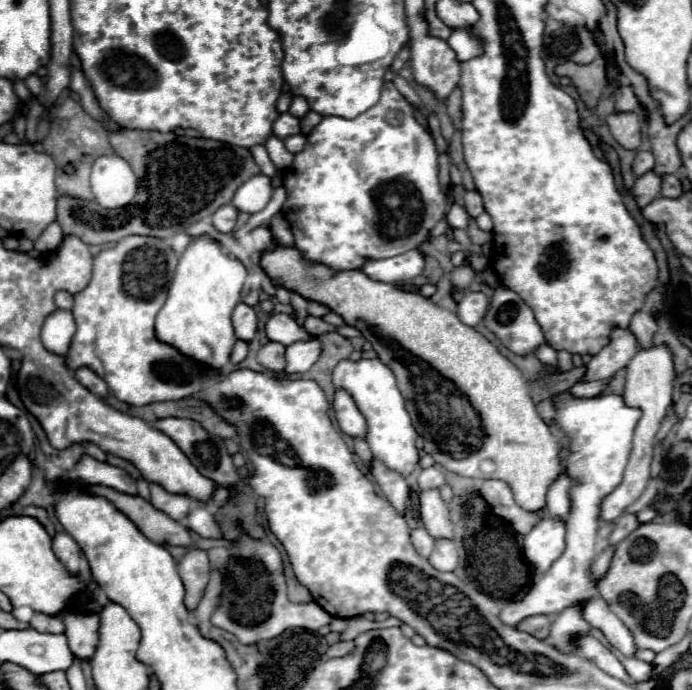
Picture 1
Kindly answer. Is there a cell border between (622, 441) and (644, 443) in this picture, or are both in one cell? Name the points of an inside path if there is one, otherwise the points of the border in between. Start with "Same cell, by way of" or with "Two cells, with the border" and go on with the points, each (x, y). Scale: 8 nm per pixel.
Two cells, with the border (607, 494), (610, 494), (624, 478), (624, 471), (626, 470), (633, 447), (635, 426), (641, 417), (640, 410), (628, 407), (623, 402), (622, 396)

